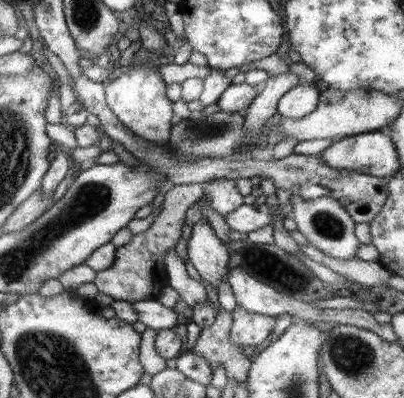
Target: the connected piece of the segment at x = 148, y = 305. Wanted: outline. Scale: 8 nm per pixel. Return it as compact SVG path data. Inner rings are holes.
M155 299L138 300L131 304L137 320L152 331L169 330L176 327L177 315L170 308L165 308Z

